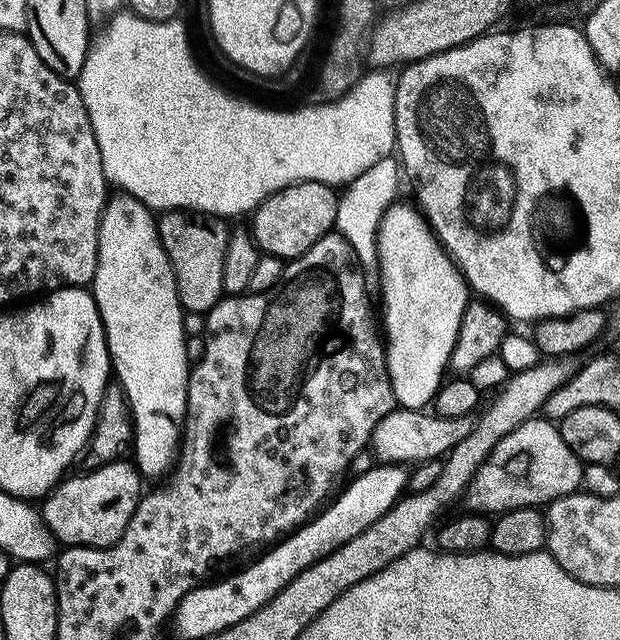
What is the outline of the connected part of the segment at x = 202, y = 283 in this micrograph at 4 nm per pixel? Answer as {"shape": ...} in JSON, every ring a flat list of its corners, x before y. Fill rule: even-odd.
{"shape":[[184,210,159,213,156,229,160,244,170,258,174,270,180,307,185,312,206,314,225,295,222,272,227,254,230,228,223,219,207,214,199,217,200,224,191,224,189,213]]}

